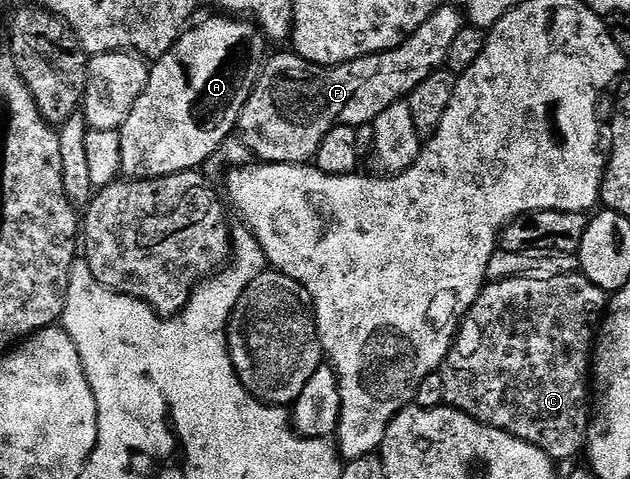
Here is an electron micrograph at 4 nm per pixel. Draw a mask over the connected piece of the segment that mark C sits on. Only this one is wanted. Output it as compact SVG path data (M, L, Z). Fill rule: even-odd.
M549 275L547 277L521 277L519 279L498 279L489 282L474 301L474 305L464 316L460 330L456 332L456 341L450 353L444 358L444 366L440 368L444 386L444 403L466 413L480 423L490 425L494 429L502 429L538 449L542 449L553 461L572 459L585 450L588 442L588 425L590 422L590 364L594 358L594 340L598 335L598 324L606 311L606 292L594 285L583 275Z

